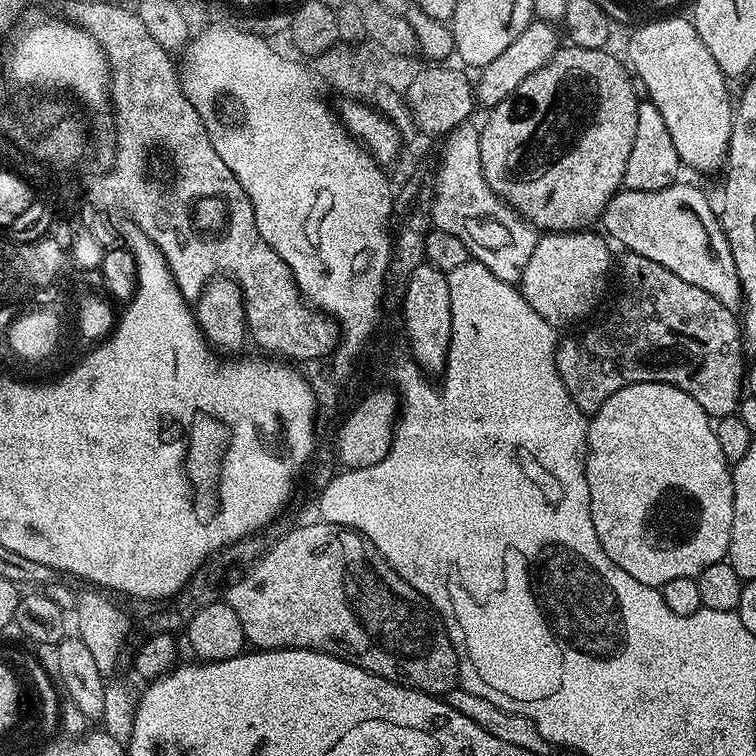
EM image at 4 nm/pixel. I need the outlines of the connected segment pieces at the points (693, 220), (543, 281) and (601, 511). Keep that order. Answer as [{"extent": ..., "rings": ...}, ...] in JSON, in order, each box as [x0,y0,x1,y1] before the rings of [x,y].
[{"extent":[602,182,741,310],"rings":[[[677,182],[662,190],[621,190],[612,196],[604,208],[602,217],[603,231],[613,241],[621,244],[621,249],[642,254],[642,258],[650,258],[650,262],[658,262],[658,266],[666,266],[678,278],[690,282],[690,286],[698,286],[698,290],[706,290],[722,306],[736,310],[741,307],[741,286],[738,274],[734,271],[734,258],[730,255],[730,246],[726,246],[726,234],[720,229],[720,217],[717,209],[692,184]]]},{"extent":[520,230,614,326],"rings":[[[565,230],[541,235],[534,254],[530,254],[530,262],[526,262],[526,270],[522,270],[520,293],[553,326],[559,325],[559,320],[580,320],[590,315],[608,284],[608,267],[611,264],[613,267],[614,256],[612,260],[609,241],[599,231],[592,231],[596,230]]]},{"extent":[584,382,734,573],"rings":[[[642,382],[634,386],[626,386],[610,394],[610,398],[606,398],[606,402],[602,402],[602,406],[596,412],[591,413],[588,421],[588,455],[584,462],[584,473],[586,482],[590,486],[590,514],[594,522],[594,530],[600,541],[606,546],[611,545],[613,549],[614,547],[624,548],[637,536],[640,539],[636,544],[637,554],[652,555],[660,568],[666,567],[668,560],[684,560],[688,552],[696,552],[694,568],[697,573],[706,570],[706,566],[723,561],[727,557],[728,543],[732,537],[732,515],[734,514],[732,468],[730,462],[722,454],[722,446],[718,446],[713,421],[706,414],[706,410],[702,410],[702,406],[698,406],[698,402],[694,402],[694,398],[686,394],[686,390],[678,390],[674,386],[658,382]]]}]

